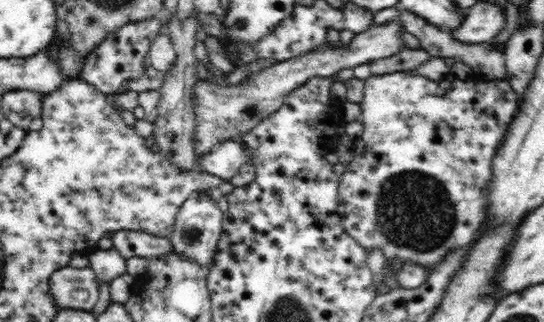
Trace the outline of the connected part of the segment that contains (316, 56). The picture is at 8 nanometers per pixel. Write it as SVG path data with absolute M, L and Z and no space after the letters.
M399 20L388 22L387 25L374 23L364 32L355 34L347 45L324 45L319 49L312 49L299 57L277 62L254 73L250 78L242 80L237 85L220 86L200 79L194 83L194 112L196 113L197 127L194 135L195 157L200 158L208 154L224 141L239 140L246 132L250 132L261 120L276 112L286 100L286 96L296 90L298 86L306 84L310 78L319 76L334 76L344 68L356 68L360 64L369 64L379 58L386 58L406 48L400 34L404 32Z

